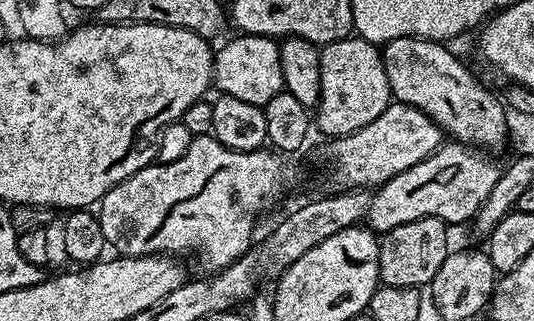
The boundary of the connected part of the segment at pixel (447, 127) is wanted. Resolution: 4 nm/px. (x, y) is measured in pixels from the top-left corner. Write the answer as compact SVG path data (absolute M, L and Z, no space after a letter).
M401 37L392 39L386 45L381 46L384 71L388 75L390 95L395 102L404 105L414 105L424 115L428 115L433 121L442 126L445 136L453 139L459 145L471 147L484 147L482 145L504 145L508 137L502 133L502 121L508 117L508 109L503 105L494 105L493 92L485 89L480 82L474 81L470 69L450 50L443 42L425 41L423 37Z

